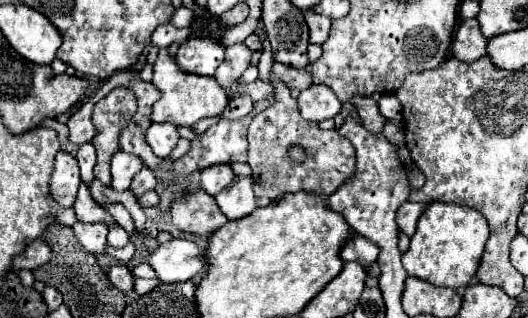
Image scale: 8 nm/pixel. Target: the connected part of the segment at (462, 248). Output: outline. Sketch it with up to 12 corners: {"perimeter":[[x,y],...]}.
{"perimeter":[[431,202],[403,266],[433,286],[469,286],[487,220]]}

